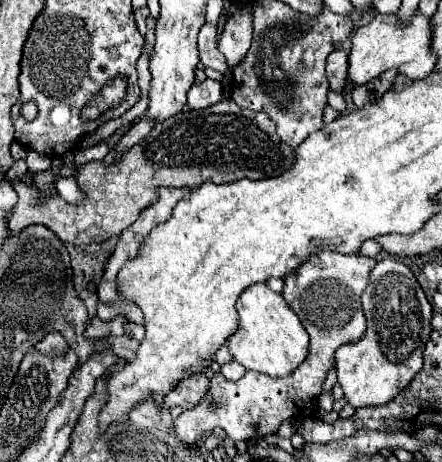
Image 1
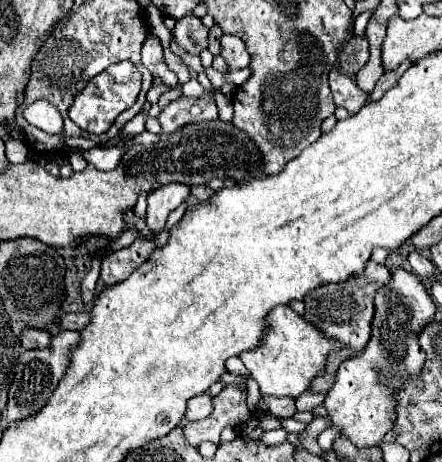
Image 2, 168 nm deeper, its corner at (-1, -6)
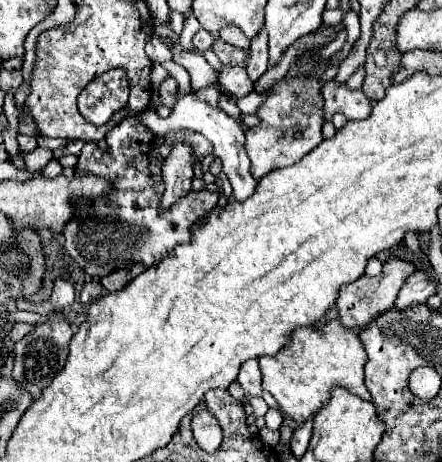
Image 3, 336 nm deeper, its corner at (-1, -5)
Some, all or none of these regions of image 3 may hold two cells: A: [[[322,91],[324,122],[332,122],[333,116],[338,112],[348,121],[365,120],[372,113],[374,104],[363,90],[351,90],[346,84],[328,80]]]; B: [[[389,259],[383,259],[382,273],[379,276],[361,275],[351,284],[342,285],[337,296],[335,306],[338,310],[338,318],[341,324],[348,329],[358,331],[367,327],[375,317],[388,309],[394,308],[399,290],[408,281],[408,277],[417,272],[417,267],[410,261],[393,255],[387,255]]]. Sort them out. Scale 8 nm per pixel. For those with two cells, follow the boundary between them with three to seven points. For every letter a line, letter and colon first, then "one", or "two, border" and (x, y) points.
A: one
B: one

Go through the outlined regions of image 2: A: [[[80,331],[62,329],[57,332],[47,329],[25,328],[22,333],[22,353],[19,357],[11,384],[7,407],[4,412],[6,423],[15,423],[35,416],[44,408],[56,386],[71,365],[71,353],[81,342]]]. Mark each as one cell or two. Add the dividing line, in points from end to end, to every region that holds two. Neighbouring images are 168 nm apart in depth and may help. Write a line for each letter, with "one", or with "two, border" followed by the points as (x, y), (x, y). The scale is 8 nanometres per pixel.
A: two, border (53, 332), (46, 347), (23, 350)

